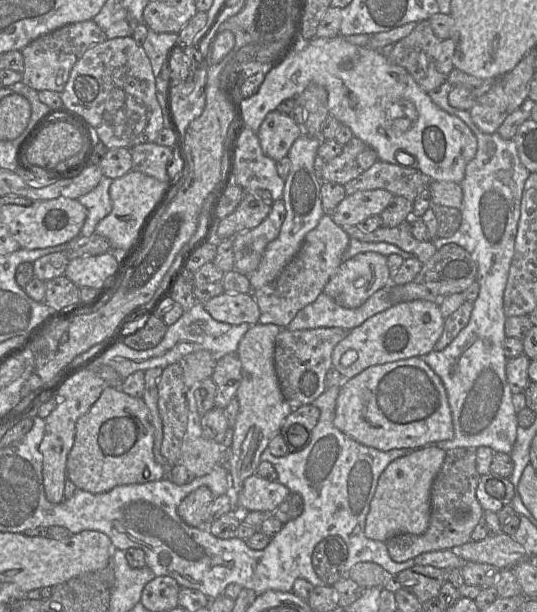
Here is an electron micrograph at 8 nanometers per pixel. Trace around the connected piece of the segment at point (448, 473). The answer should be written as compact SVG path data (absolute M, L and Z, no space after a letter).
M458 447L446 451L444 462L431 486L430 520L426 531L422 534L399 534L385 541L391 559L404 562L425 552L451 549L472 541L471 534L484 512L476 498L480 477L476 448Z

